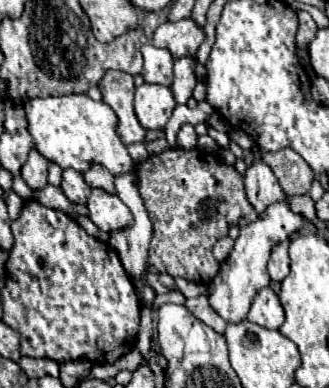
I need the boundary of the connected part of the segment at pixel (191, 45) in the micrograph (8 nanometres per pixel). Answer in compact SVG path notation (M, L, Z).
M184 18L178 22L164 22L154 32L154 46L168 48L174 58L194 56L198 46L204 40L204 28L198 26L192 18Z

